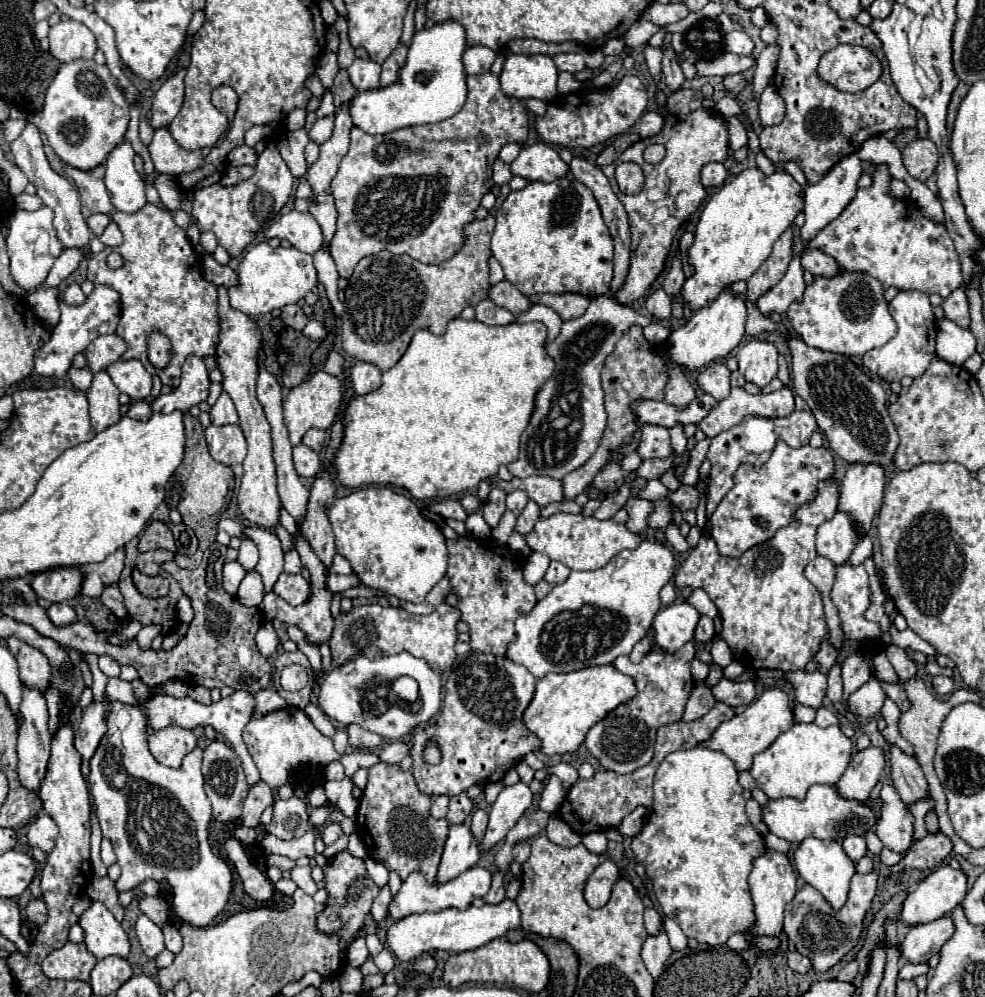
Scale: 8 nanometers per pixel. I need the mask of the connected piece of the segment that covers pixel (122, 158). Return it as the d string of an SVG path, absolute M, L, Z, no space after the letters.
M130 143L118 145L106 159L106 189L114 209L122 213L136 213L146 205L146 183L134 169L134 151Z

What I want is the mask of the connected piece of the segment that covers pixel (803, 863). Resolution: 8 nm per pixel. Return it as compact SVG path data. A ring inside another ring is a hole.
M808 837L800 843L800 847L794 853L794 865L798 869L798 875L812 885L820 895L830 903L830 907L840 909L846 903L846 895L850 889L850 879L856 873L854 871L854 861L844 853L842 845L834 839L820 841L816 837Z

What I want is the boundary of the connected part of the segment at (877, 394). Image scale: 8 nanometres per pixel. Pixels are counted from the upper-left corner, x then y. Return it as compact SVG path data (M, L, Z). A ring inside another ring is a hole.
M744 297L748 309L746 335L758 335L758 331L778 331L792 353L792 383L796 393L808 403L810 411L816 417L818 427L826 435L834 453L838 453L848 463L876 463L888 465L894 459L894 451L898 447L898 433L888 415L886 393L880 381L870 379L856 363L846 359L844 355L822 351L816 347L808 347L800 337L794 337L782 323L774 323L764 317L758 307Z

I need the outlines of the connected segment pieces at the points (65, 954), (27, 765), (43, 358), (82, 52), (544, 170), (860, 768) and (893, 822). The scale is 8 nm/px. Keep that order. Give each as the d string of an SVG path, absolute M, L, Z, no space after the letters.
M66 943L62 949L52 951L44 959L44 973L46 975L60 975L66 979L88 981L90 971L96 965L96 959L86 951L86 945L80 943Z
M22 687L22 703L20 703L20 735L18 735L18 775L26 789L38 791L40 781L46 773L46 763L50 757L50 731L48 731L48 707L42 691L34 687Z
M96 285L94 291L86 297L86 301L78 307L70 307L70 305L62 305L62 317L58 327L52 331L50 341L40 347L36 351L34 363L36 363L36 373L44 375L44 377L58 377L64 379L66 371L72 365L72 357L80 351L84 351L98 335L106 335L106 333L114 333L118 319L120 319L120 305L104 305L106 303L116 303L118 301L118 293L112 287L106 285Z
M64 19L58 25L50 27L48 41L50 53L60 63L68 63L74 59L92 59L98 49L92 31L74 19Z
M534 143L520 151L520 155L510 165L512 175L524 177L528 181L544 181L552 183L554 179L566 177L568 163L562 161L558 151L548 143Z
M868 747L864 751L854 753L846 773L840 777L840 781L834 785L838 795L842 799L854 799L854 801L868 801L872 787L876 785L880 771L884 769L884 753L876 747Z
M886 783L882 787L880 799L882 807L876 823L876 835L888 849L906 853L906 849L912 845L912 817L892 785Z

